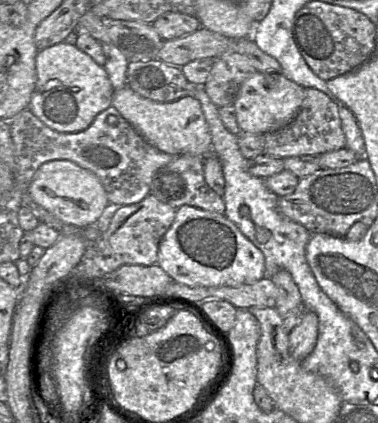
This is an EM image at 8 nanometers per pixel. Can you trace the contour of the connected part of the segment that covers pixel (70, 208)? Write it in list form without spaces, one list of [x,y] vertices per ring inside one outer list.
[[[52,160],[42,164],[30,182],[28,193],[35,203],[57,219],[79,228],[99,225],[112,208],[98,177],[69,160]]]

